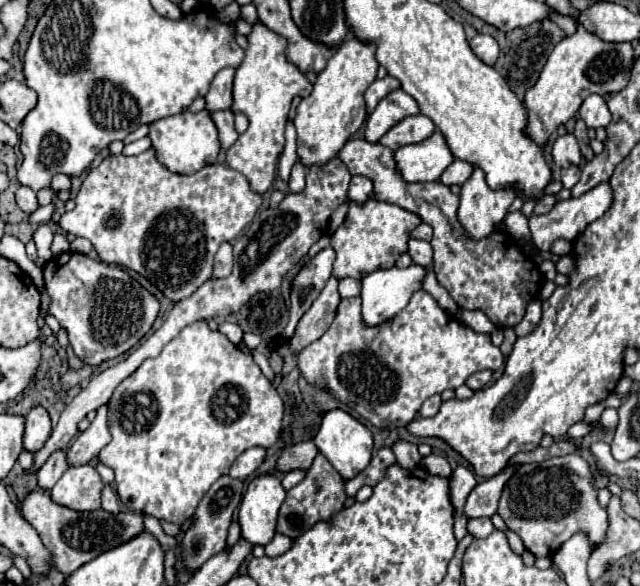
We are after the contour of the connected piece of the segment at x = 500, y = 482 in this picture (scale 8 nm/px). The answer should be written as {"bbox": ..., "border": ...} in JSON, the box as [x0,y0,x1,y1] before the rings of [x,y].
{"bbox":[463,463,519,519],"border":[[[517,463],[507,465],[501,473],[485,479],[483,483],[477,483],[475,489],[467,497],[467,503],[465,503],[465,509],[463,509],[465,515],[469,519],[473,519],[473,517],[491,517],[497,511],[499,497],[501,497],[501,491],[503,491],[505,483],[509,481],[509,477],[515,473],[517,467],[519,467]]]}

